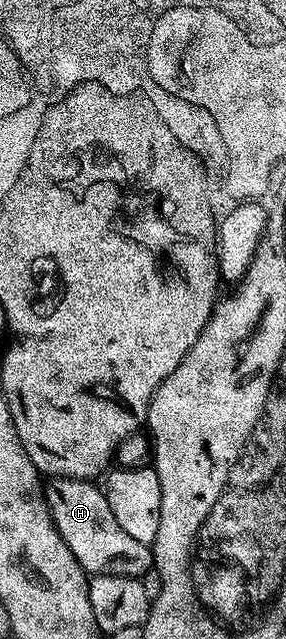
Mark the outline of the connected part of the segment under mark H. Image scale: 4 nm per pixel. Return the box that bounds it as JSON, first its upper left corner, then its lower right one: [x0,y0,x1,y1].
[43,475,153,579]

